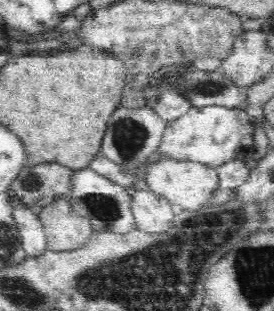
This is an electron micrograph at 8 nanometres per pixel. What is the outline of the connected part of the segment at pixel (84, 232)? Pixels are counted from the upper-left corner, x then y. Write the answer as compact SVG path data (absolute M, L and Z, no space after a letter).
M68 197L56 198L38 214L44 227L47 250L71 251L83 247L95 233L90 219L73 212Z

